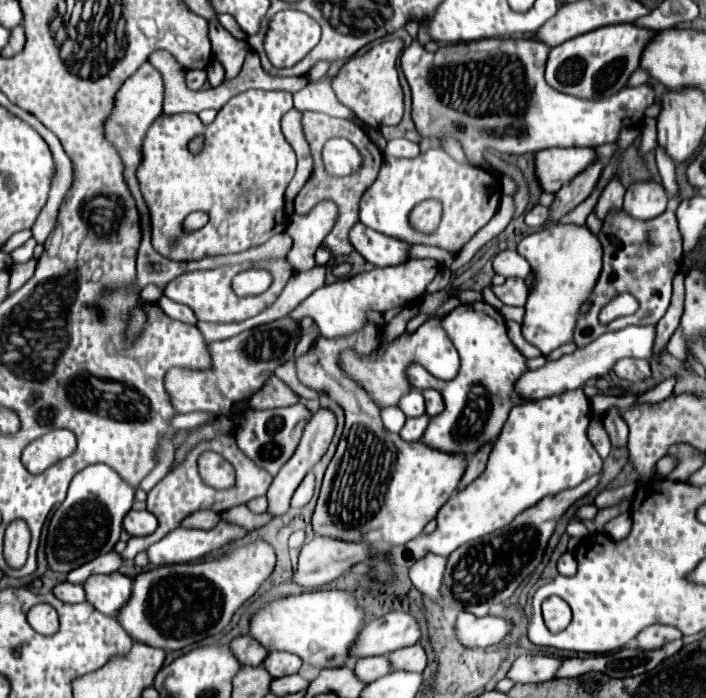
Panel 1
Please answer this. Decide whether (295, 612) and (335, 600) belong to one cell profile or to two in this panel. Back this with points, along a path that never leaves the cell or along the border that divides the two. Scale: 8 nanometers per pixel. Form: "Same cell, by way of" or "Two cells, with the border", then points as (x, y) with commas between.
Same cell, by way of (315, 605)

